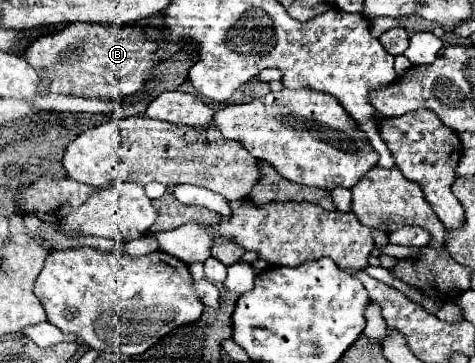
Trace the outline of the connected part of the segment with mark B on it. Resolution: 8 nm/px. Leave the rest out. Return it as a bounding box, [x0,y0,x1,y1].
[24,23,158,99]

